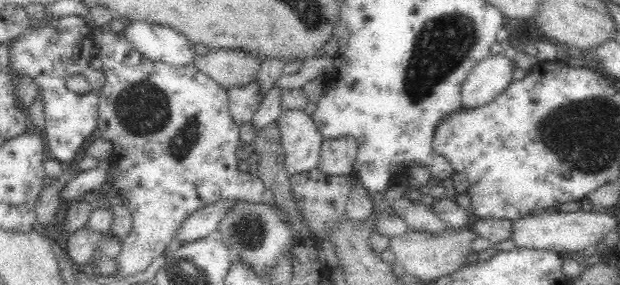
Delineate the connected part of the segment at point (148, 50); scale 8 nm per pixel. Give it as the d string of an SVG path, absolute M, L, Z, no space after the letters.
M132 20L123 34L131 45L152 62L165 62L172 66L192 65L196 52L192 43L169 26Z

